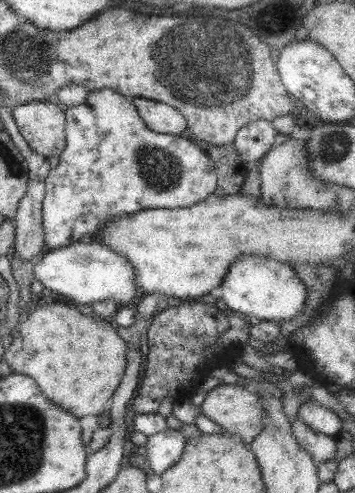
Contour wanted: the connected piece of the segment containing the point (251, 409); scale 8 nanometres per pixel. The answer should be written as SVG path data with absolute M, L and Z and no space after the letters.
M220 384L206 394L200 409L202 409L204 416L219 424L224 432L240 436L246 444L252 442L262 430L262 422L264 422L262 414L264 411L262 411L260 395L251 388L241 385Z

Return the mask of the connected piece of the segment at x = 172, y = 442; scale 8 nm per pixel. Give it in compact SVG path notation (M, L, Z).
M168 428L164 432L148 436L146 446L140 451L146 456L155 474L160 475L174 466L174 462L178 462L186 440L182 432Z

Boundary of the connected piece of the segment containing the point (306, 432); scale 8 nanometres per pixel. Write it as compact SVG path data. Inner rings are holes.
M299 414L295 416L291 426L298 444L306 452L310 453L310 456L316 462L326 462L326 460L338 461L335 438L314 432L310 426L307 426L300 420Z

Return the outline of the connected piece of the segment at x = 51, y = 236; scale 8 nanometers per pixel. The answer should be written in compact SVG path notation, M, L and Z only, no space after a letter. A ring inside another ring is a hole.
M109 88L89 91L86 101L78 106L67 107L64 112L67 143L60 153L58 166L51 168L45 179L43 236L49 249L56 250L78 243L119 216L149 209L182 209L198 204L216 192L218 176L207 151L191 139L150 130L132 99L123 94Z

